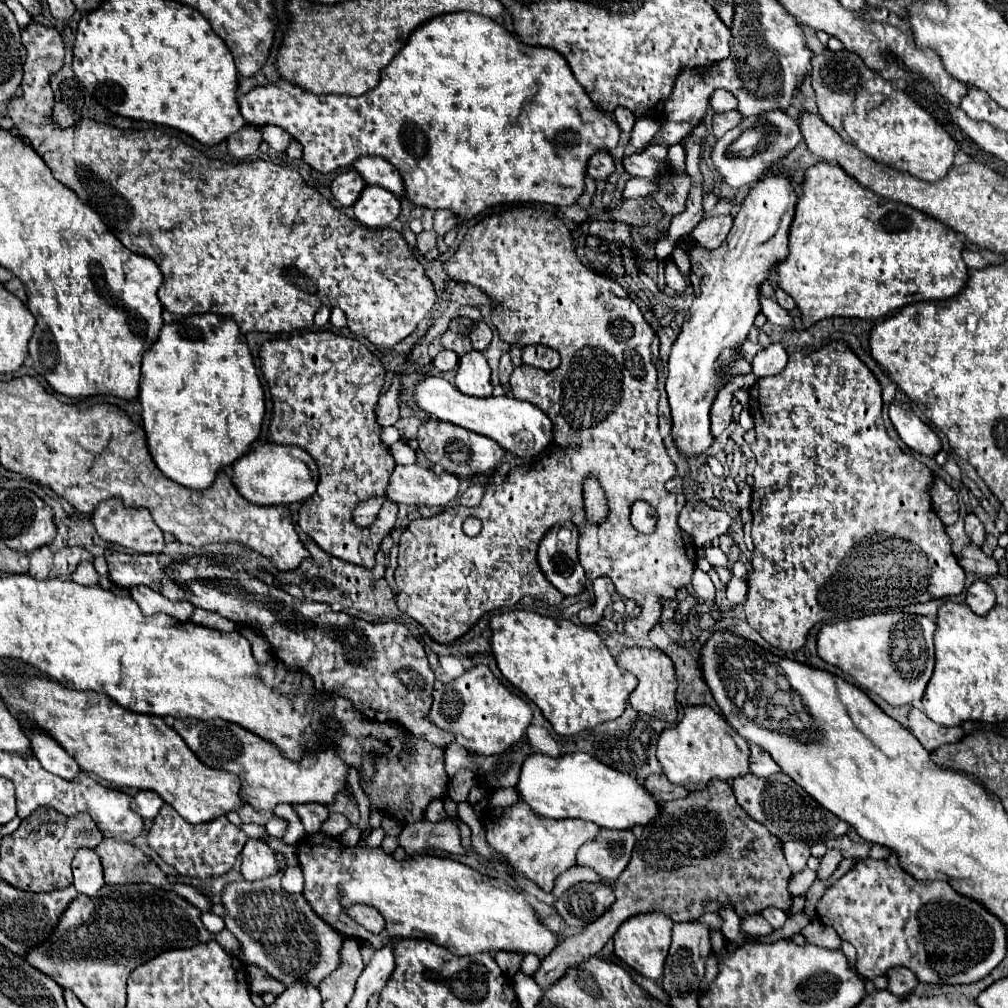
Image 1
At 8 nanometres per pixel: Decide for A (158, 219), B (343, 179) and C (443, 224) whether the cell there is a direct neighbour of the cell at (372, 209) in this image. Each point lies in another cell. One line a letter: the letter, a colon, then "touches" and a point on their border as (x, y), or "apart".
A: touches (370, 227)
B: touches (358, 195)
C: apart

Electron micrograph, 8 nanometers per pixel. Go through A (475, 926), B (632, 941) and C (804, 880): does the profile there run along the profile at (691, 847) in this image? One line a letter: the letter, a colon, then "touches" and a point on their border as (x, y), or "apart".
A: touches (552, 950)
B: touches (644, 913)
C: touches (788, 886)

